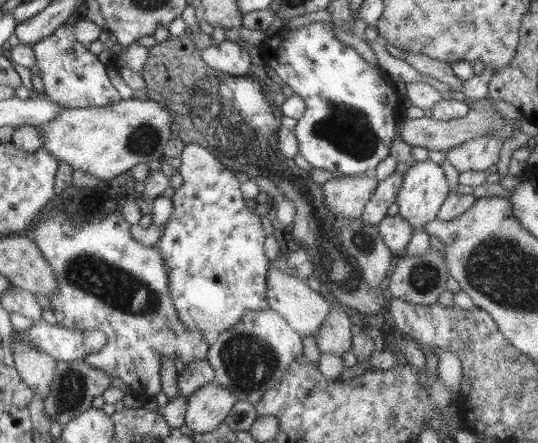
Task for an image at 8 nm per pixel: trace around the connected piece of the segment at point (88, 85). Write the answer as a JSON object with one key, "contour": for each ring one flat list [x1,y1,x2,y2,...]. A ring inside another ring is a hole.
{"contour":[[76,21,76,24,60,25,52,35,31,45,36,57,39,76,44,81,45,92,63,108,102,107,118,102,120,94,111,84,106,65,88,49,91,42,98,40,102,28,93,21]]}

